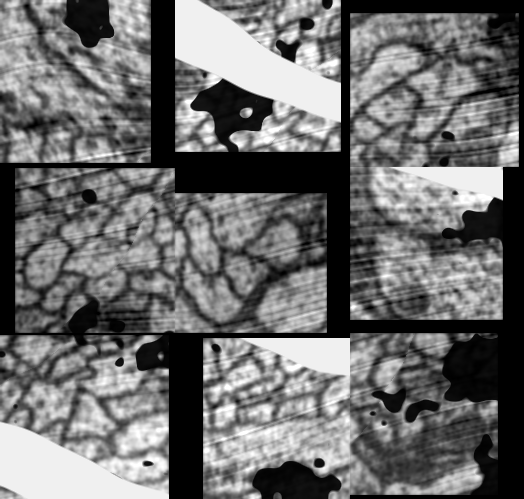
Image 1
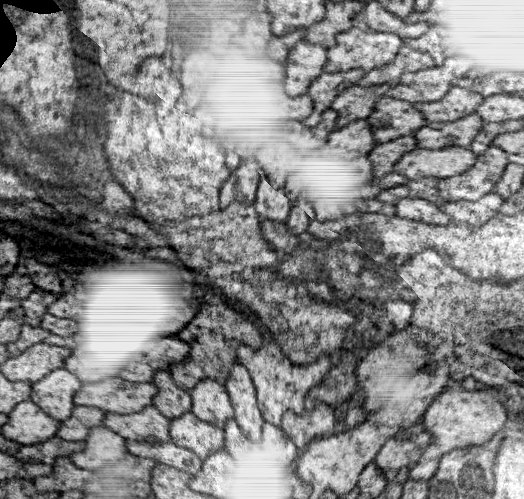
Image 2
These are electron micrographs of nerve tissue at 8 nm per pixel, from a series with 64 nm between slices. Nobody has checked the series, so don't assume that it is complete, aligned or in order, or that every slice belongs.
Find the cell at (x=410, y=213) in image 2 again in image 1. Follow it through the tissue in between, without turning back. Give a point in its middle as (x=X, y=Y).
(x=309, y=407)

